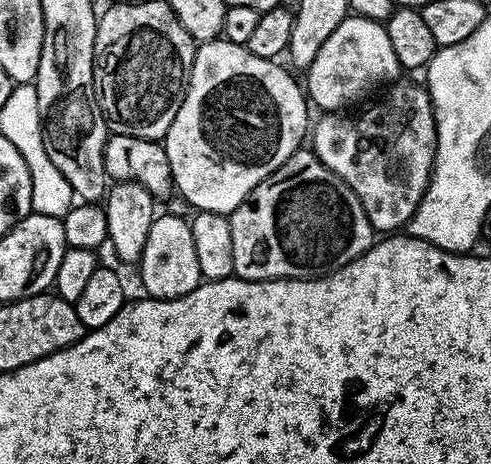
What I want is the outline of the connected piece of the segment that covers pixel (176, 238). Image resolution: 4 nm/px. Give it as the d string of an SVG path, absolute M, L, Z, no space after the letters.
M155 215L152 230L148 230L148 242L144 242L144 254L140 261L145 295L156 300L179 300L196 290L203 283L200 262L196 262L196 245L192 242L192 230L185 219L178 216Z

